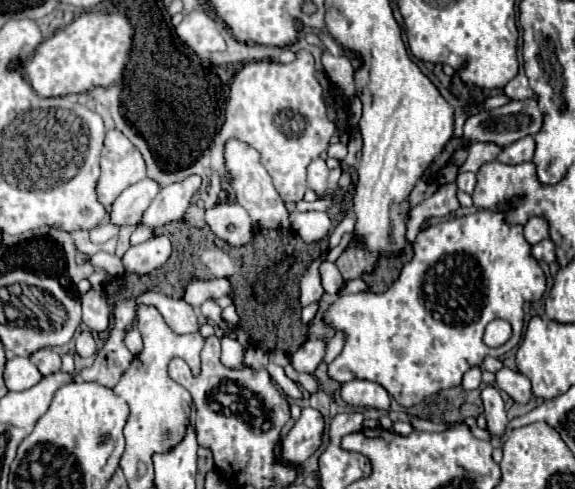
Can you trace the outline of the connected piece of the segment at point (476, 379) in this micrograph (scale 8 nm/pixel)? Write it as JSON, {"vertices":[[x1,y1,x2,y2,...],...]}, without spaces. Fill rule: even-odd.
{"vertices":[[474,366,474,368,470,368,470,370,464,374,464,378,462,378,462,388,472,390,472,388,478,388,480,384,482,384,480,368,478,368,478,366]]}

